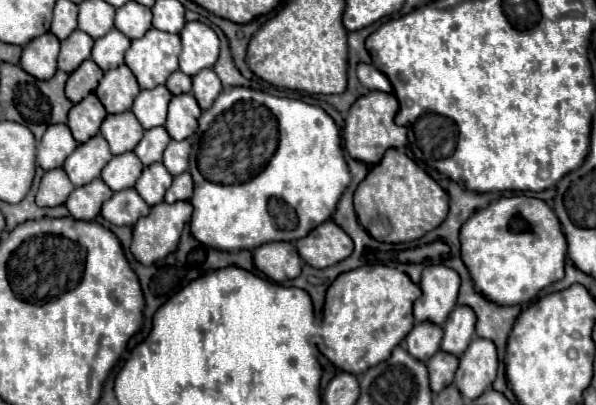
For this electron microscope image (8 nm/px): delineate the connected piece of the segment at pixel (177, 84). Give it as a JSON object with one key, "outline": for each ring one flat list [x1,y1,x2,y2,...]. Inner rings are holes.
{"outline":[[174,71,168,81,166,81,166,87,170,89,172,95,180,95,180,93,188,93,192,89,192,81,188,75,184,75,182,71]]}

